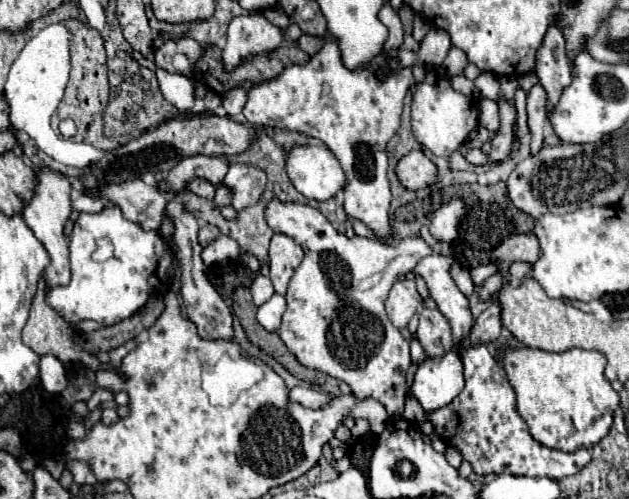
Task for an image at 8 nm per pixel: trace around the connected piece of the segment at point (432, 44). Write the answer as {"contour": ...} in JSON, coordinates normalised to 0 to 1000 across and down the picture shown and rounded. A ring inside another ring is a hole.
{"contour":[[[685,54],[666,90],[663,118],[679,130],[701,130],[717,94],[714,68],[698,54]]]}

